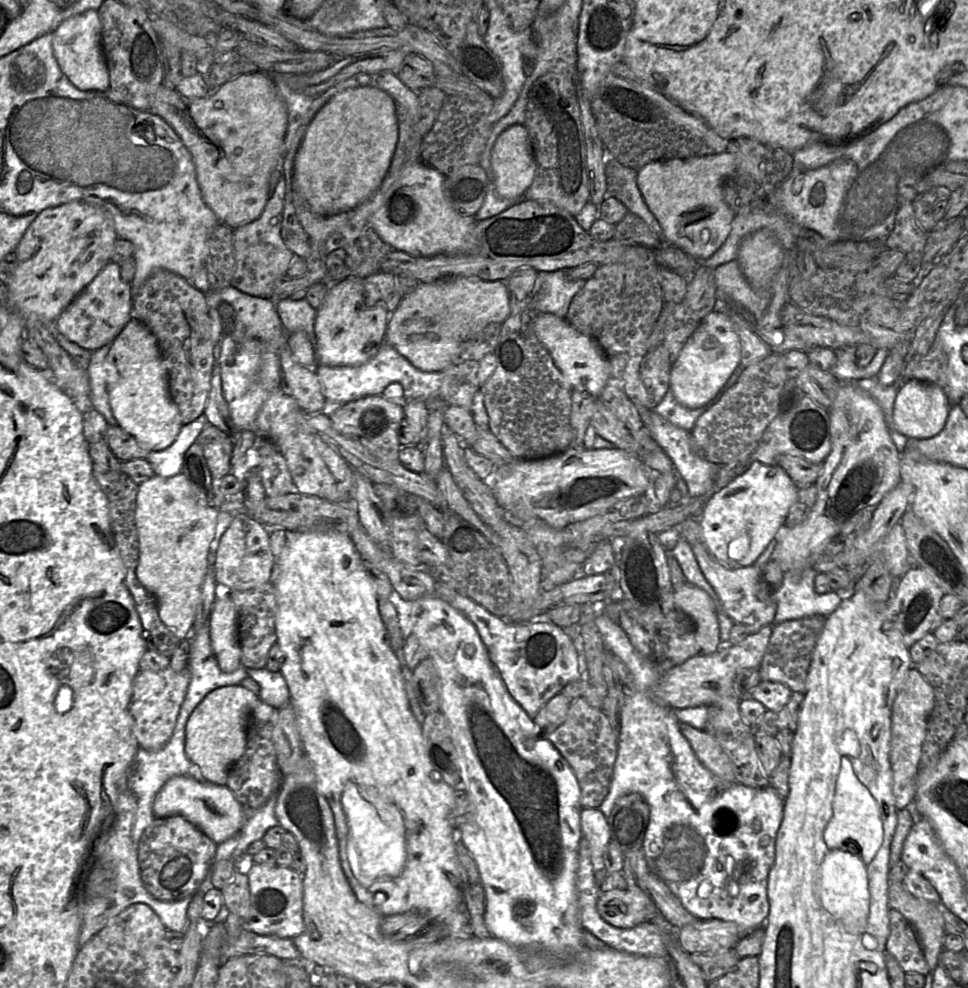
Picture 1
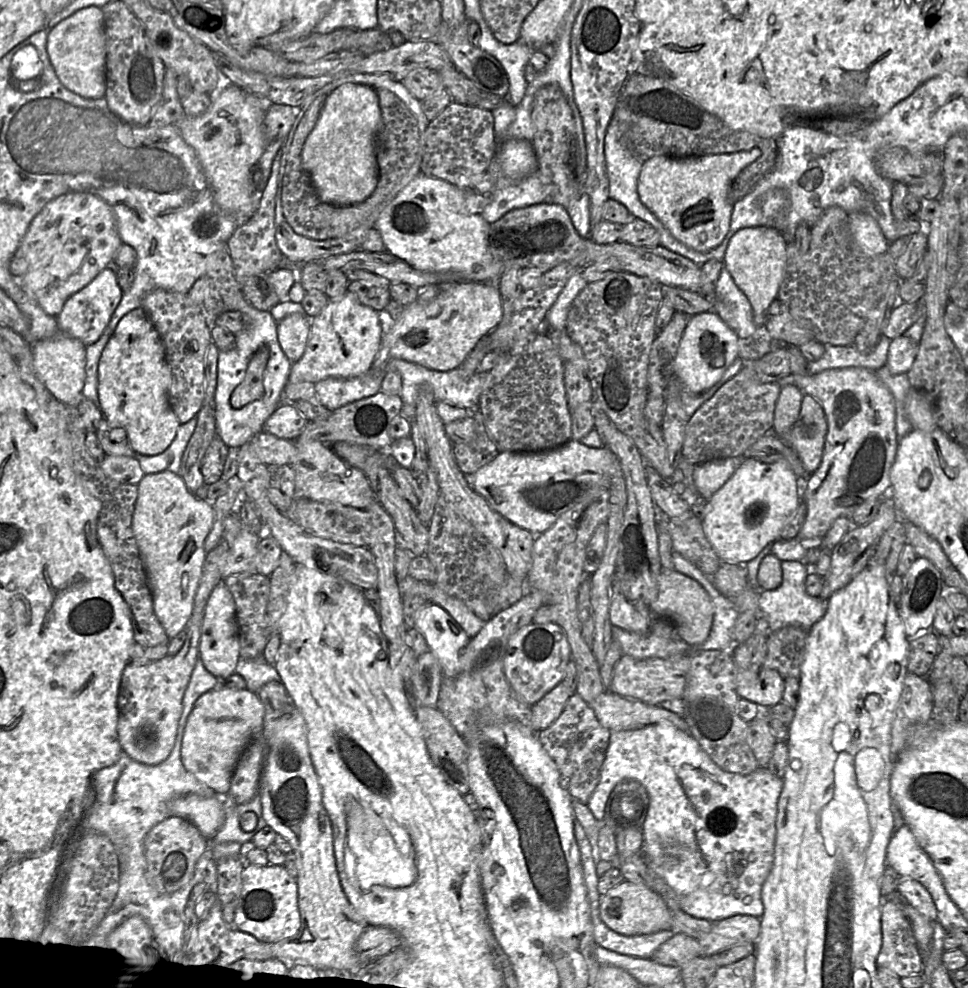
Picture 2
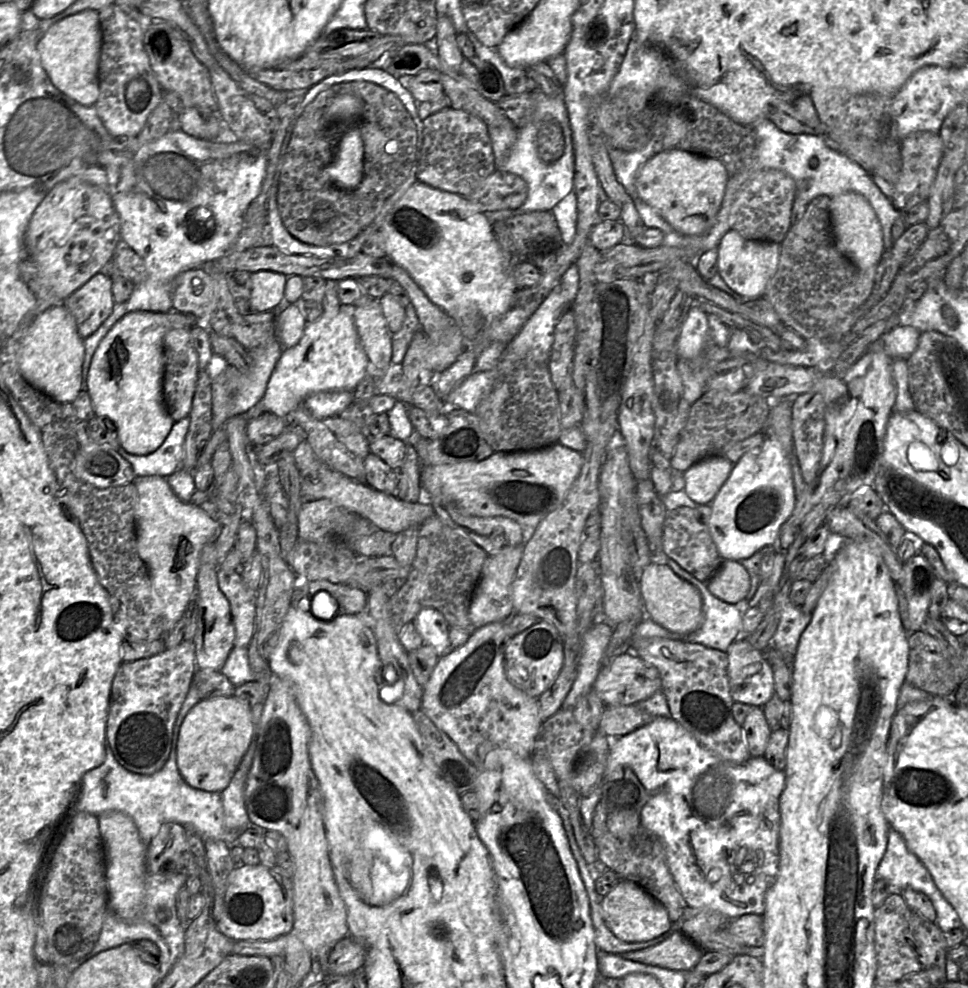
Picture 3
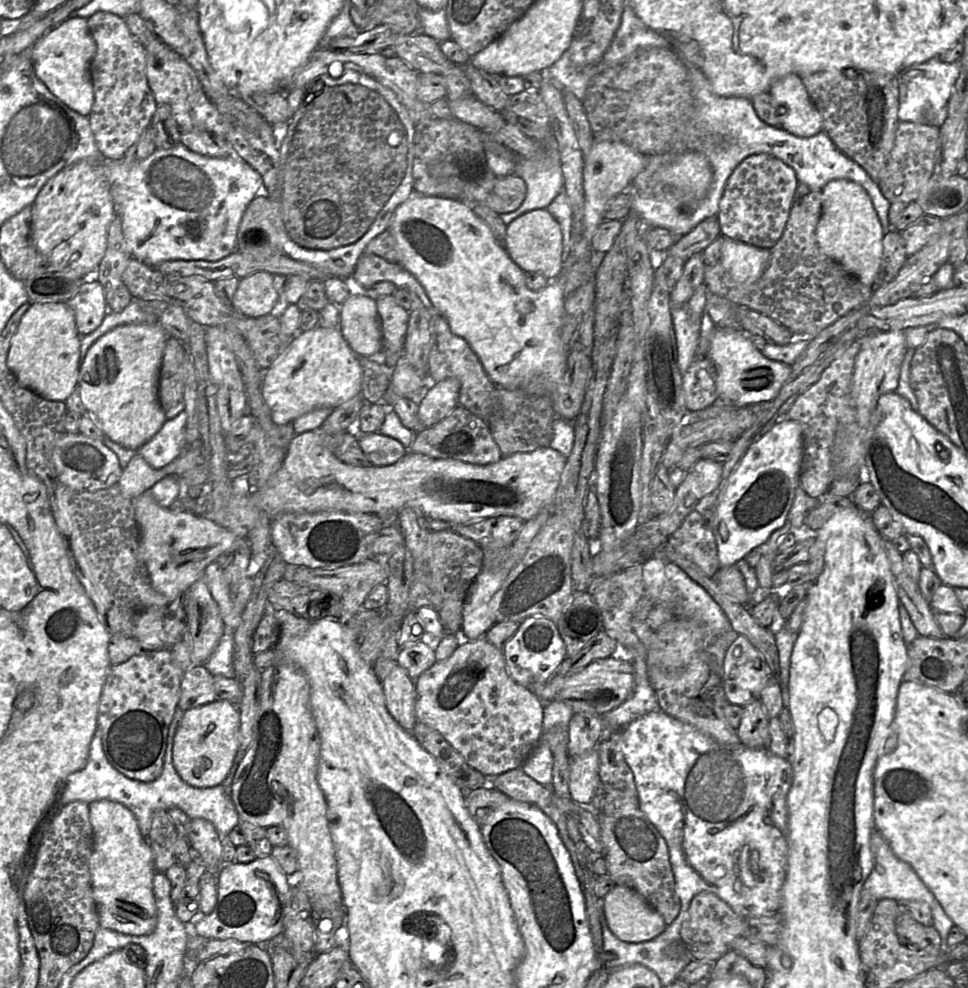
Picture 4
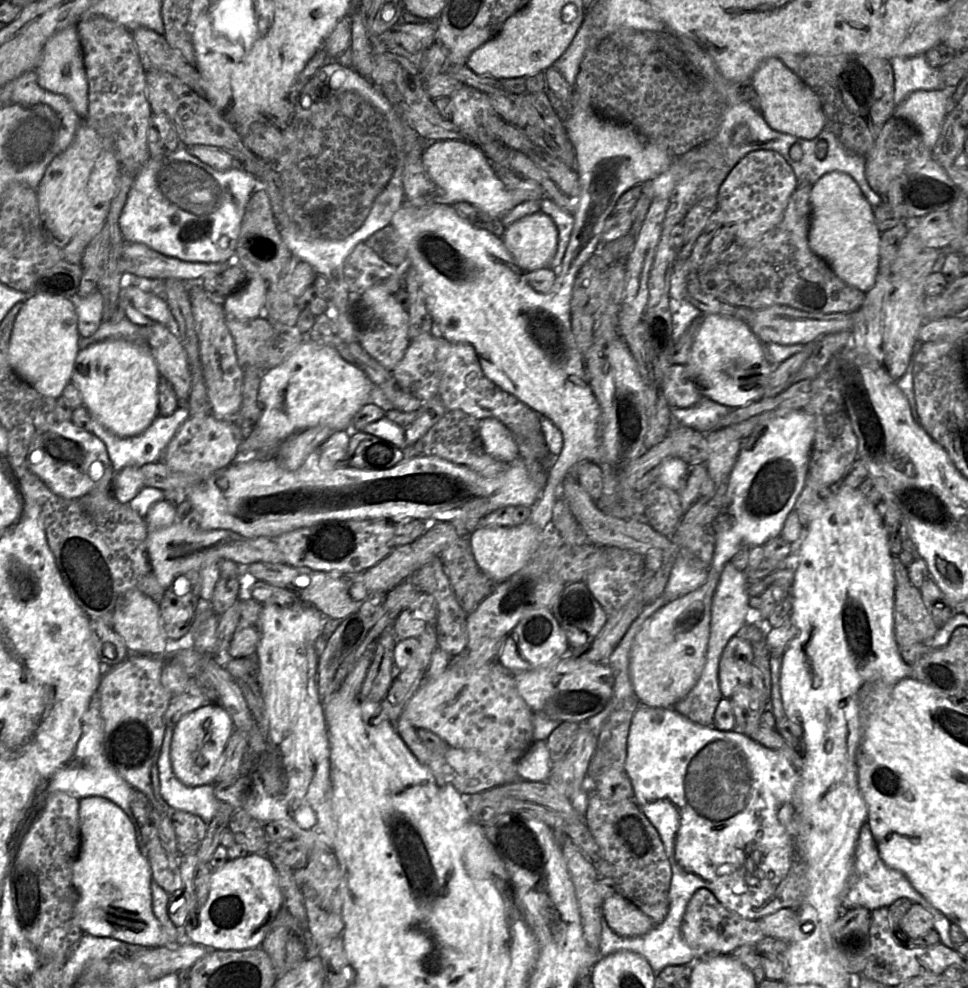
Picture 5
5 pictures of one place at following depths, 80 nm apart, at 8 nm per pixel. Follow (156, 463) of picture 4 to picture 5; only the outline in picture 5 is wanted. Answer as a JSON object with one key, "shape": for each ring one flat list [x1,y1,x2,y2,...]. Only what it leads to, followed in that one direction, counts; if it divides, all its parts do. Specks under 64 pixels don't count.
{"shape":[[188,406,179,407,168,417,158,415,146,430,132,437,121,437,112,433,98,420,91,416,89,432,104,443,114,471,118,472,127,466,142,466,143,464,159,462,167,445,172,440,180,426,187,420,188,415]]}

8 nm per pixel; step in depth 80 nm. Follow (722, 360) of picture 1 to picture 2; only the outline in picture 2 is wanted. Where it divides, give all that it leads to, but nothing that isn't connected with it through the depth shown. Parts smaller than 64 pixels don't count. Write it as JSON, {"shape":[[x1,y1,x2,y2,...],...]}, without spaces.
{"shape":[[717,312,697,313,689,317,673,360,672,375,685,390,699,394,719,382,739,356,740,338,735,330]]}

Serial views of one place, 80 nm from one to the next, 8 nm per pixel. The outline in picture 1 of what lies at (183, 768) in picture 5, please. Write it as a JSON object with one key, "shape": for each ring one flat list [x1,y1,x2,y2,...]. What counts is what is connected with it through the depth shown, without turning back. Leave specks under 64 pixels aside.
{"shape":[[241,685,224,686,208,693,191,713,185,729,185,753,199,767,208,782,226,785,231,767,245,752,249,718,260,702,262,700,257,694]]}

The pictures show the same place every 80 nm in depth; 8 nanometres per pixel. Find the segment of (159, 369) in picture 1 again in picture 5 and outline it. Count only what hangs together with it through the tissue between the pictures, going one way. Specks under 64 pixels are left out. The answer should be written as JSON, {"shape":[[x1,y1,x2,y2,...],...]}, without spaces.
{"shape":[[120,338,95,342,79,350,71,375,91,416,121,437,142,433,159,415,159,380,159,369,148,347]]}

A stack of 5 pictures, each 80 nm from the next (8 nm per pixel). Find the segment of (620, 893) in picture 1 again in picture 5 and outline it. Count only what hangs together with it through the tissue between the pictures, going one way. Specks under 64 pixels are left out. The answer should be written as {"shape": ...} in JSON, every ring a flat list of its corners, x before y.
{"shape":[[618,893,602,900,602,917,612,931,623,937,642,936,656,925,635,904]]}

